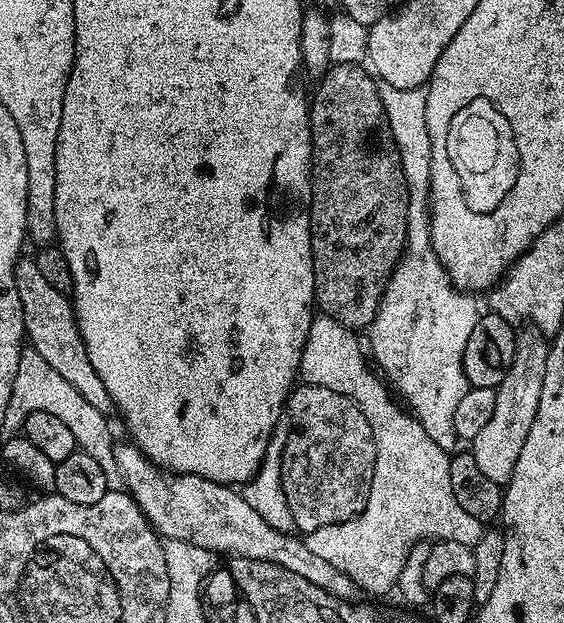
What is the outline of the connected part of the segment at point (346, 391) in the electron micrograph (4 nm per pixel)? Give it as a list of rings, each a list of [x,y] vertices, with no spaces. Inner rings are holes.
[[[317,349],[313,353],[312,380],[318,385],[331,387],[343,395],[352,397],[363,411],[363,415],[367,415],[367,423],[371,423],[375,439],[375,475],[371,479],[371,495],[367,499],[367,507],[360,515],[338,525],[319,527],[319,531],[304,534],[303,540],[307,543],[307,547],[311,547],[314,555],[320,555],[326,563],[331,563],[331,567],[339,567],[339,571],[343,571],[356,583],[358,590],[389,593],[397,589],[397,580],[403,571],[405,556],[415,543],[426,539],[461,543],[463,507],[459,507],[459,499],[455,499],[455,491],[451,491],[450,454],[445,452],[443,447],[439,447],[435,439],[427,435],[427,431],[423,431],[423,423],[418,421],[408,408],[398,404],[390,386],[378,376],[374,366],[366,361],[329,357],[325,349]]]

